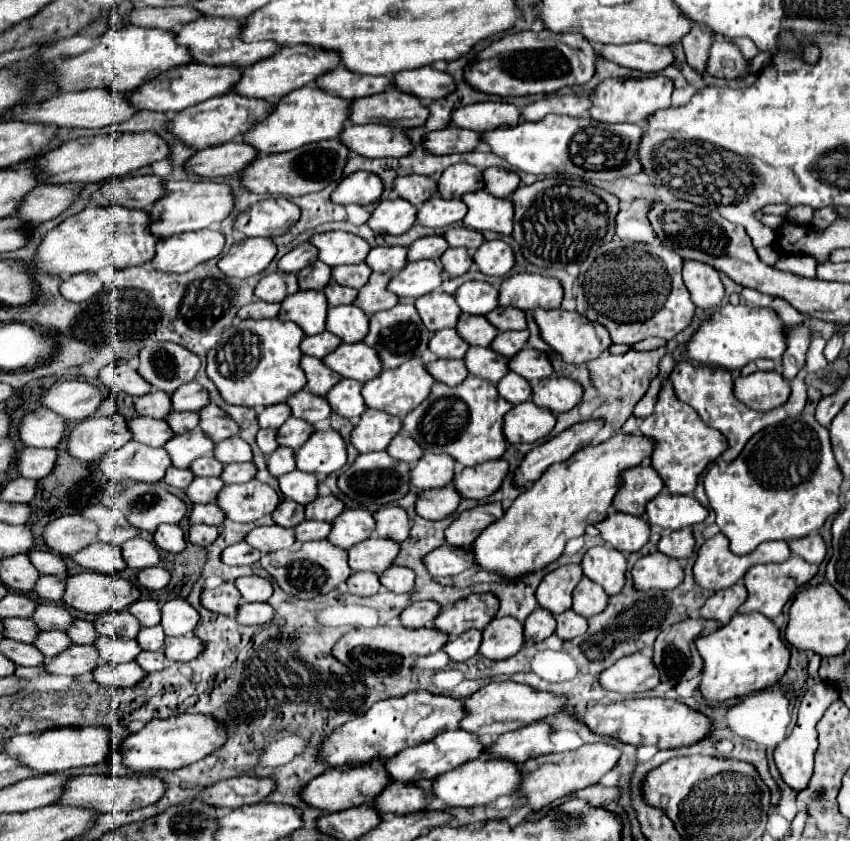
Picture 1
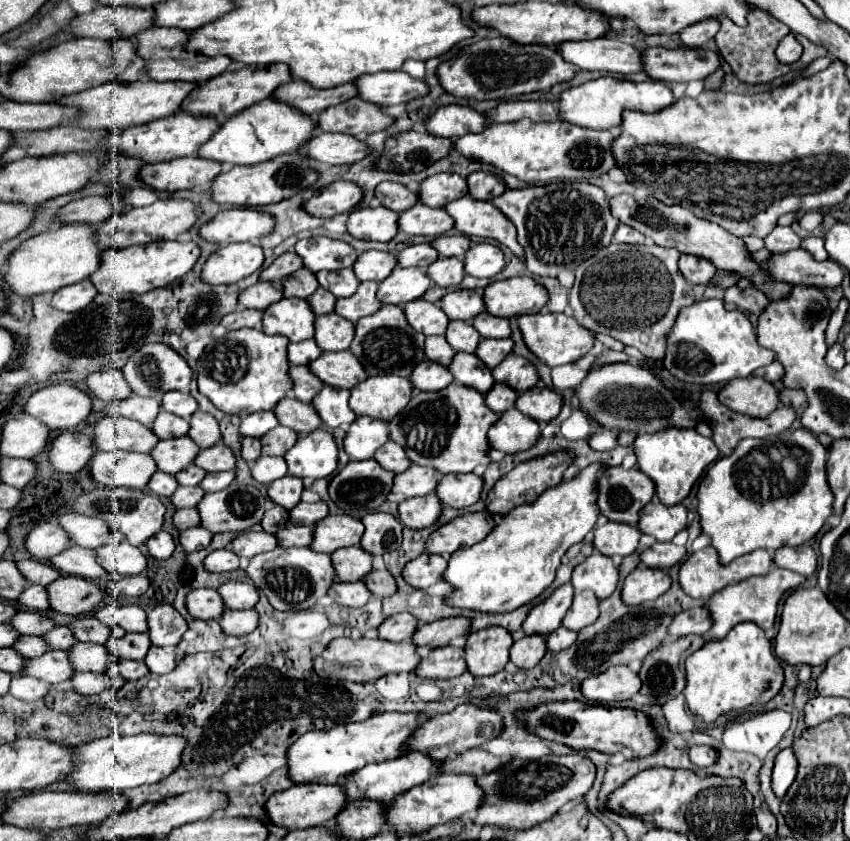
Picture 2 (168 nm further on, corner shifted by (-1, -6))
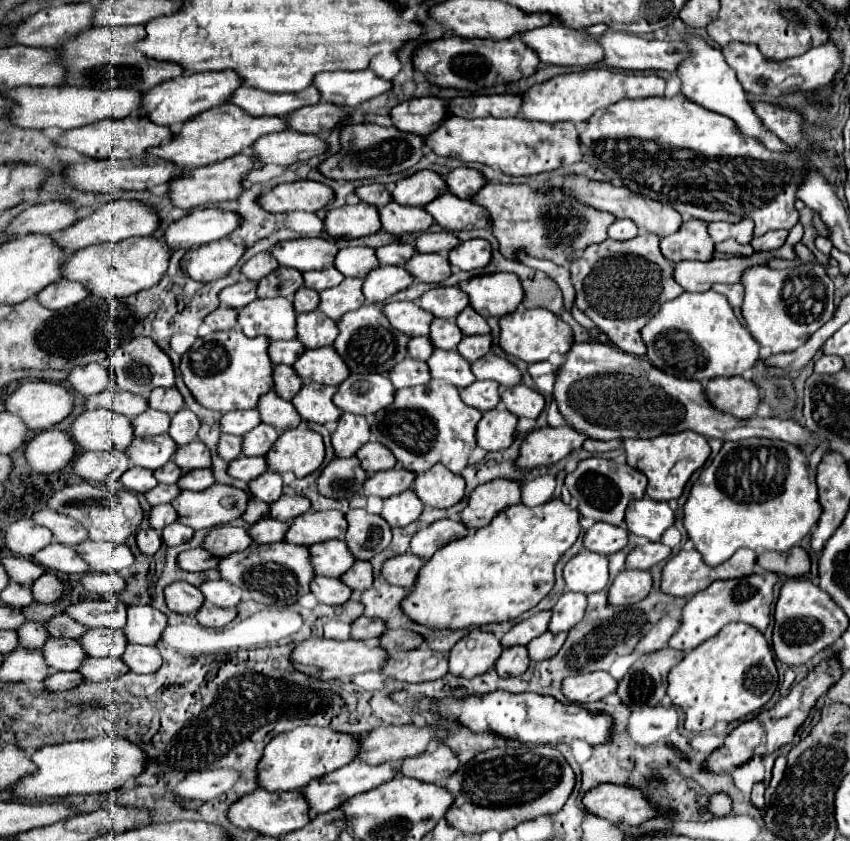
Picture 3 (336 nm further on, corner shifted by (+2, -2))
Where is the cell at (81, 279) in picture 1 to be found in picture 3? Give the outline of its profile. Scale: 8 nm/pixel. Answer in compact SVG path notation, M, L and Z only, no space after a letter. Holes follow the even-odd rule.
M61 279L57 283L47 285L39 295L39 303L47 309L67 309L71 305L77 305L79 301L83 301L89 295L89 291L85 291L85 287L81 287L81 283L77 281L69 281L69 279Z

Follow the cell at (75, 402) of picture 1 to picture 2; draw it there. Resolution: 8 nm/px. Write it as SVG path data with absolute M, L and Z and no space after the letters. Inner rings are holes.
M58 383L38 389L24 405L24 411L50 429L70 429L88 417L90 407L92 401L84 391Z

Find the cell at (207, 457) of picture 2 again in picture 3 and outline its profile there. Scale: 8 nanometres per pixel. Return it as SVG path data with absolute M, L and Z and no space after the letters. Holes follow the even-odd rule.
M193 441L193 443L185 445L185 447L179 447L177 453L173 455L173 461L185 471L211 467L211 451L209 451L209 447L205 443Z

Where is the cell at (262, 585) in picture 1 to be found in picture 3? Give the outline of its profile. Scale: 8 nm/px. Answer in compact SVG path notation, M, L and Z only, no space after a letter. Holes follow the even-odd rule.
M205 581L201 587L201 593L205 595L205 601L215 607L237 607L241 603L243 591L239 587L233 587L231 583L219 581Z

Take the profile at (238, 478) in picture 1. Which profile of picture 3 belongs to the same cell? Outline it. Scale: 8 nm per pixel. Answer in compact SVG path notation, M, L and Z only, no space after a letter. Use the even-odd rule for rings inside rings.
M193 469L193 471L187 471L179 479L177 485L183 489L189 489L189 491L203 491L203 489L211 487L213 483L215 483L215 477L213 477L211 469Z

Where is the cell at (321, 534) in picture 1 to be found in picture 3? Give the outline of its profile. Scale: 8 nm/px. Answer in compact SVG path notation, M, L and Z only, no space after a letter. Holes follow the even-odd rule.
M261 519L259 523L249 527L249 533L255 543L277 543L285 539L285 531L289 531L289 523L281 523L277 519Z

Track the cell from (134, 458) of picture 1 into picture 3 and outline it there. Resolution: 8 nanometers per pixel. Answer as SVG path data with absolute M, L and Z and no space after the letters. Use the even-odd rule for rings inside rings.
M85 451L73 461L73 471L89 483L105 483L109 477L119 481L127 469L131 463L125 451Z

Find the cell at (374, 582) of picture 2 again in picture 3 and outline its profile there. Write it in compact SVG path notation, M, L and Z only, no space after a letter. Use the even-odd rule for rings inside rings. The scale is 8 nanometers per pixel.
M357 561L353 565L353 569L349 569L345 573L345 577L341 577L341 581L345 581L355 591L365 591L365 589L373 587L373 567L371 567L371 563L369 561Z

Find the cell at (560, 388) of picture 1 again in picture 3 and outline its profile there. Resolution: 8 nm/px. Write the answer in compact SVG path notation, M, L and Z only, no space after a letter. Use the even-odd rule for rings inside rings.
M515 385L501 395L503 405L517 417L537 419L545 407L545 399L541 393L527 385Z

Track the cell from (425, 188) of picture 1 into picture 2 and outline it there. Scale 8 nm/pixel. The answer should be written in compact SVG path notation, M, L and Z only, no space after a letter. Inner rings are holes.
M392 181L380 183L374 193L376 193L376 199L382 203L382 207L392 209L392 211L396 211L396 213L402 213L402 211L406 211L408 207L412 207L414 203L418 203L416 193L408 191L408 189L406 189L404 185L400 185L400 183L392 183Z

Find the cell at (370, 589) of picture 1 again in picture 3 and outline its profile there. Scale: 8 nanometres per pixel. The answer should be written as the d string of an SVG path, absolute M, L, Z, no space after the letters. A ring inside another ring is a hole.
M315 577L311 581L311 593L319 599L319 603L325 605L343 605L351 597L351 589L341 583L341 579L329 579L329 577Z

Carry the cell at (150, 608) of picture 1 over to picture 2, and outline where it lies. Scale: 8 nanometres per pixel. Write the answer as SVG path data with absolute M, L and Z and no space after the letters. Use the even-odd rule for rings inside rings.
M104 605L98 611L94 611L94 617L108 625L110 629L118 627L122 631L132 631L132 633L144 633L146 623L144 623L146 611L138 605Z

